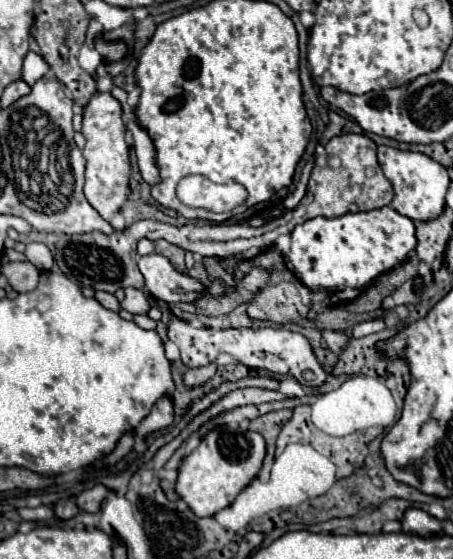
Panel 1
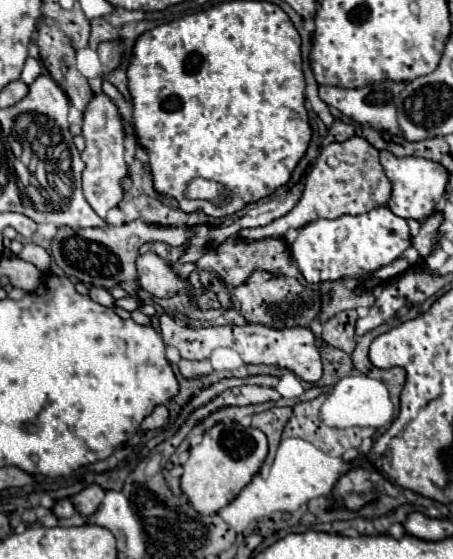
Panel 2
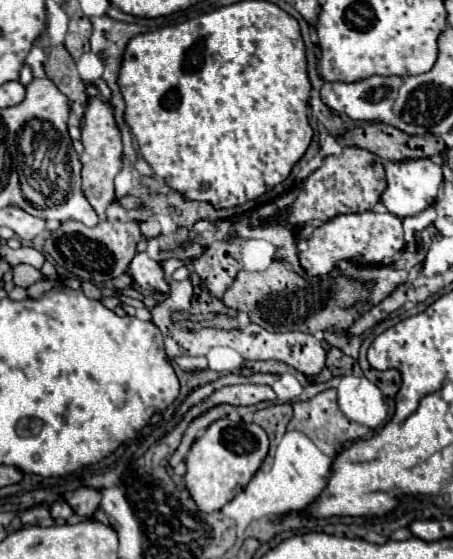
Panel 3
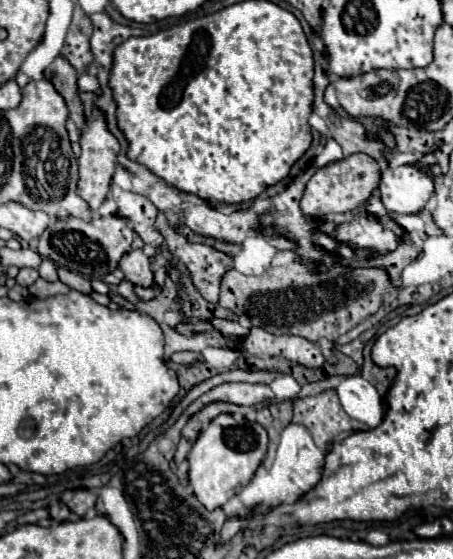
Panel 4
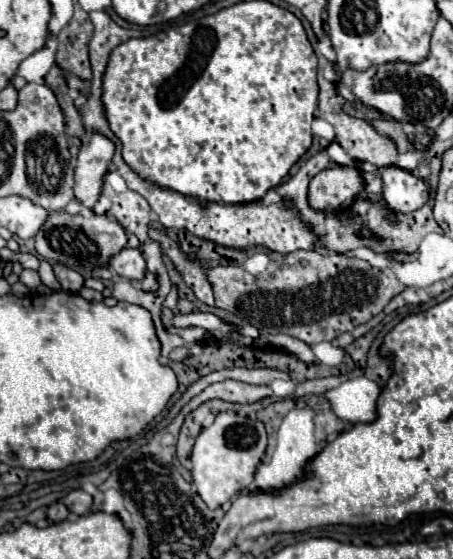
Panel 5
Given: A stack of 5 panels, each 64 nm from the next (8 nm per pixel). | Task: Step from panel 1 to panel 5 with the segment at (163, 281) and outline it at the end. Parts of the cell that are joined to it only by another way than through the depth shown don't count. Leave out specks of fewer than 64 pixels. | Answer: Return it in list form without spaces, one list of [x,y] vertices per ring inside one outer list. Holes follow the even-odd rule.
[[[124,248],[110,264],[126,280],[142,280],[146,276],[146,260],[138,248]]]

